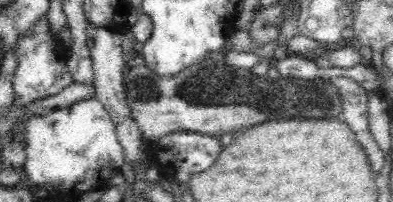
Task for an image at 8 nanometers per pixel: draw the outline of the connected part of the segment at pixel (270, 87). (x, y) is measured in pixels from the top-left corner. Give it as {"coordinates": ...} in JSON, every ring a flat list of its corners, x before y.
{"coordinates":[[210,59,202,61,198,65,190,65,172,77,158,75,146,65,127,68,124,73,124,88,132,119,137,123,143,139,147,139,148,143,151,143,156,137,168,135,172,131,192,131,220,137,224,133,232,131,240,130,242,133,262,121,294,119,294,117,324,119,324,117,342,117,342,113,344,113,338,88,332,80,321,77,306,80,291,76,279,76,273,82,268,82,266,76,255,76,250,69,230,66,228,74,224,69,224,75,227,75,228,80,223,76,218,79,218,63,214,63]]}

